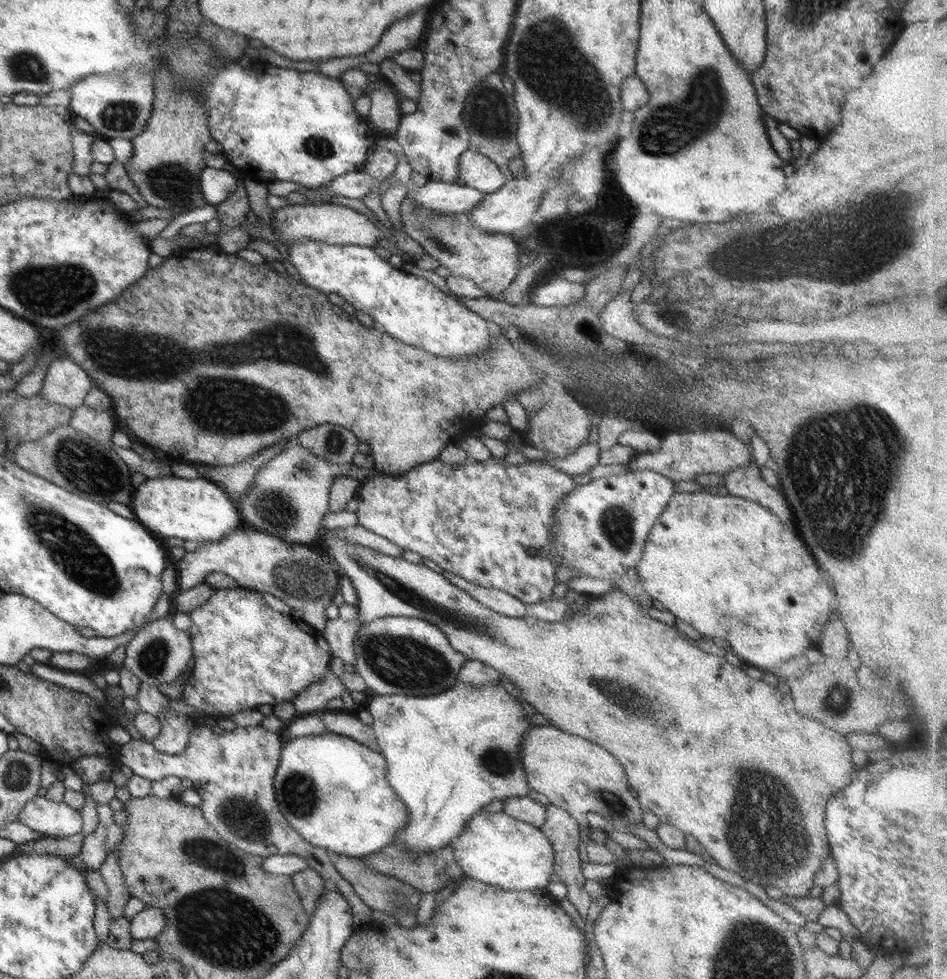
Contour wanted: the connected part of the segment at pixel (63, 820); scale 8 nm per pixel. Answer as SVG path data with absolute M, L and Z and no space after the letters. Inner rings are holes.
M36 795L20 810L18 820L30 829L38 831L43 838L67 838L81 832L81 812L64 802L56 803Z

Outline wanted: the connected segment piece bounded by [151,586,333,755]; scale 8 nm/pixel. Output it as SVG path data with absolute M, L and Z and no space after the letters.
M243 587L214 588L213 595L191 610L191 641L195 667L187 679L180 699L170 699L170 708L159 716L160 734L151 742L156 750L167 755L183 753L190 742L193 726L202 716L216 719L230 718L232 714L257 709L263 705L282 705L294 701L296 696L320 682L331 665L331 648L323 633L308 623L270 608L256 591Z

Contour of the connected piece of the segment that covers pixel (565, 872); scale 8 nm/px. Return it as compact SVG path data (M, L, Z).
M552 803L545 805L546 818L544 824L539 828L550 841L555 852L554 870L558 880L567 886L567 898L575 906L582 919L586 920L588 917L588 910L591 905L592 898L589 892L584 888L584 883L587 881L584 878L582 861L580 861L580 840L584 838L582 827L577 823L577 818L574 818L569 812L563 808L554 806Z

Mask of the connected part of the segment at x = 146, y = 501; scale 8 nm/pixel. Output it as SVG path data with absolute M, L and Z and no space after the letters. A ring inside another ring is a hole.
M162 476L147 479L134 491L132 508L136 520L154 535L168 538L216 543L237 530L241 515L239 509L216 484L208 478L184 479Z

